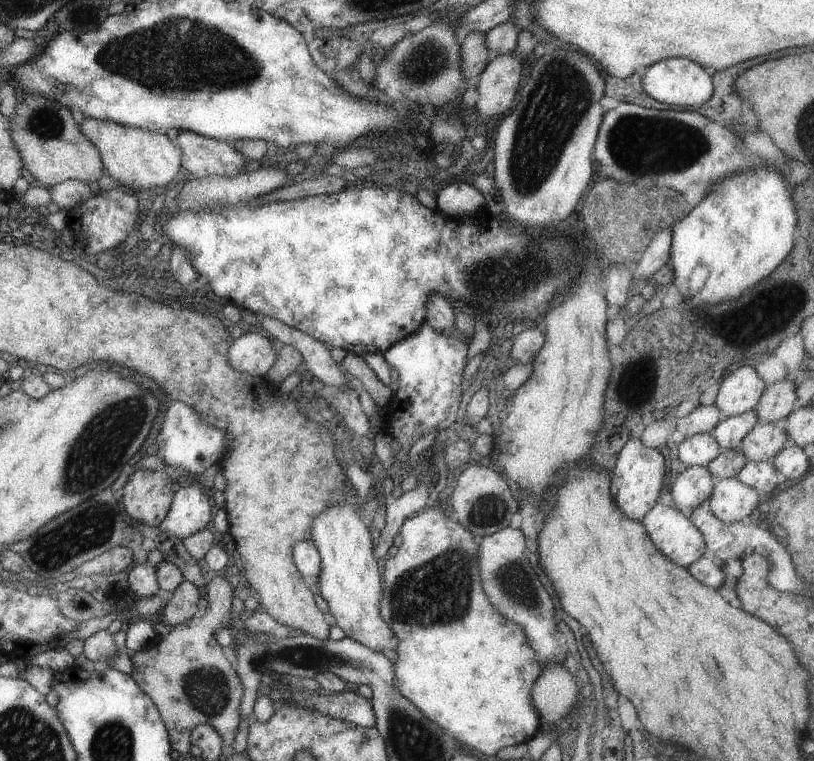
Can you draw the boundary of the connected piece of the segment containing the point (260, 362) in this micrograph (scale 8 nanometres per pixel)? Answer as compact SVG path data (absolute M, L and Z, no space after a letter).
M247 332L233 340L227 350L227 364L229 368L249 374L249 376L263 376L277 356L277 350L269 340L257 332Z

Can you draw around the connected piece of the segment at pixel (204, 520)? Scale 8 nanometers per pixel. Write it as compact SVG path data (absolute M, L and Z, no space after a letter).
M179 476L179 480L180 487L173 493L169 510L158 527L161 532L182 539L206 528L211 520L211 506L195 479Z

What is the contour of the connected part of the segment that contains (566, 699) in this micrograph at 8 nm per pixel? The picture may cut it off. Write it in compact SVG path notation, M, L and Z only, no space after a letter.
M557 664L541 665L541 674L531 686L531 702L539 714L541 725L553 728L559 717L574 713L577 686L573 678Z

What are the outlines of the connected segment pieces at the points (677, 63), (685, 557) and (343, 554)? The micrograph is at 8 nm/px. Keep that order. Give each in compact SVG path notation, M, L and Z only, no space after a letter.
M667 58L647 68L647 72L641 78L641 86L645 94L653 100L668 104L669 108L680 107L681 110L687 110L711 98L712 78L696 62L689 62L685 58Z
M655 504L640 523L655 548L659 548L665 558L679 566L693 564L707 553L699 530L673 506Z
M344 502L325 508L311 522L311 540L321 558L316 586L333 617L330 623L341 628L345 637L361 643L369 650L378 653L385 649L395 650L397 638L379 616L379 601L382 597L380 561L373 556L371 529L361 520L359 511Z

